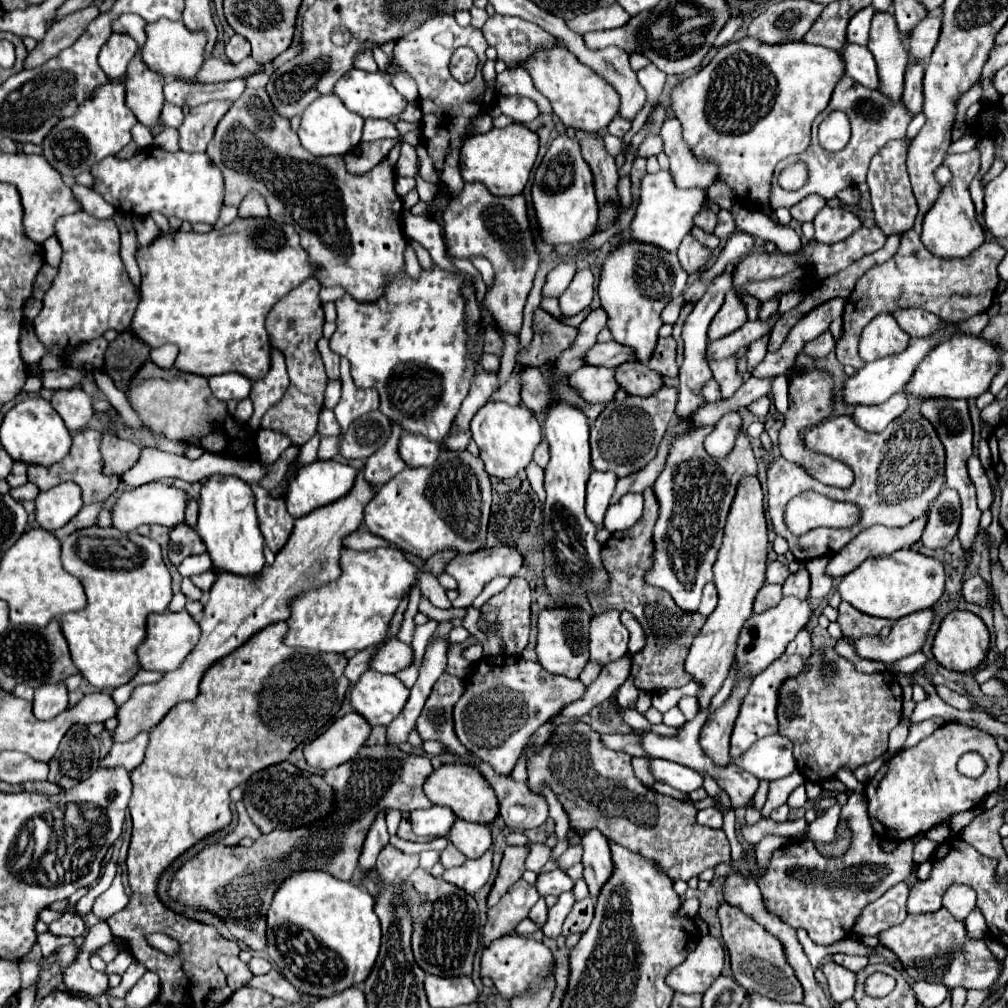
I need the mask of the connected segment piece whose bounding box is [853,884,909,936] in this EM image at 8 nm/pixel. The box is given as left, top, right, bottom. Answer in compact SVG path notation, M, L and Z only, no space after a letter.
M907 884L891 886L879 900L863 908L863 912L859 914L859 920L855 922L853 934L855 936L877 936L883 930L895 924L901 924L907 916L907 910L905 910L907 894L909 894Z

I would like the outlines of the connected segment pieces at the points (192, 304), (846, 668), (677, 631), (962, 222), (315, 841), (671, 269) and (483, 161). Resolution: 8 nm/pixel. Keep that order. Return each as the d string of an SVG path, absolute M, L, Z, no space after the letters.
M237 216L229 226L221 228L221 230L211 230L207 234L197 234L197 232L159 234L151 244L137 248L137 264L141 270L141 286L139 286L141 300L139 300L139 308L133 316L133 320L129 324L129 332L135 332L135 336L139 336L139 340L143 340L143 344L147 344L149 348L159 348L167 342L177 344L179 346L179 370L189 372L189 374L199 374L205 378L209 378L211 374L225 374L225 372L239 372L239 374L247 376L249 380L263 378L271 366L271 344L269 344L269 336L265 330L265 318L277 300L281 300L287 292L297 288L313 272L313 266L309 264L305 250L299 246L299 238L297 238L295 228L291 228L289 224L277 224L269 216L267 218Z
M829 646L815 648L807 658L807 668L779 688L779 732L793 742L797 770L811 782L833 778L841 766L855 770L879 758L887 750L889 732L899 718L901 686L897 676L889 670L861 674Z
M647 488L645 510L639 522L623 532L615 532L601 550L603 568L607 568L607 574L611 580L607 592L599 592L599 596L589 596L589 604L595 614L601 614L607 608L615 608L619 612L627 610L637 618L639 624L643 624L647 642L645 642L645 648L633 656L631 674L635 678L635 686L651 694L665 690L665 688L681 688L691 680L683 664L685 664L693 638L699 634L701 626L705 624L703 616L685 614L665 590L651 588L643 580L643 572L651 564L651 552L653 552L651 532L657 522L657 516L659 516L659 504L655 500L653 490Z
M971 150L969 154L947 156L945 166L949 166L949 170L953 172L953 180L951 180L951 184L947 184L941 190L941 196L937 198L933 208L925 214L921 240L933 256L941 256L947 260L949 258L965 258L985 242L985 232L975 218L975 206L973 206L973 200L967 190L969 182L975 178L975 174L979 170L979 152Z
M363 746L349 762L327 770L323 776L325 782L335 788L337 812L321 822L333 828L313 828L311 824L287 832L275 830L259 836L249 848L223 844L207 846L183 864L169 886L169 896L179 904L211 912L237 940L245 942L253 952L261 952L267 944L267 908L279 884L293 872L311 868L325 870L339 880L351 880L357 872L357 860L367 830L381 808L411 812L433 806L423 792L423 784L431 772L433 766L427 756L405 754L389 746Z
M623 238L603 262L599 278L601 308L607 312L607 328L613 338L635 350L639 362L647 362L657 344L657 332L663 326L661 312L671 298L679 296L687 286L687 272L683 272L675 252L651 248L651 244L635 244Z
M515 122L505 128L493 128L487 134L467 138L461 148L461 176L465 182L481 182L495 196L515 196L523 192L535 166L537 152L539 136L525 124Z

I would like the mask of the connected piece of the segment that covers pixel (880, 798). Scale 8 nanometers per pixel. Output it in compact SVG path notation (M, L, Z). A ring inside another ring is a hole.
M947 722L917 746L899 750L865 786L869 820L875 834L883 840L899 842L913 838L917 830L931 830L949 814L973 810L999 786L999 760L1001 752L993 736L959 722ZM965 752L979 752L985 758L987 770L979 778L967 778L957 772L957 760Z

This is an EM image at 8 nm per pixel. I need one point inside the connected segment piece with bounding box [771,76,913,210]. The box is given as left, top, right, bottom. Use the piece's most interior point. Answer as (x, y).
(872, 126)

